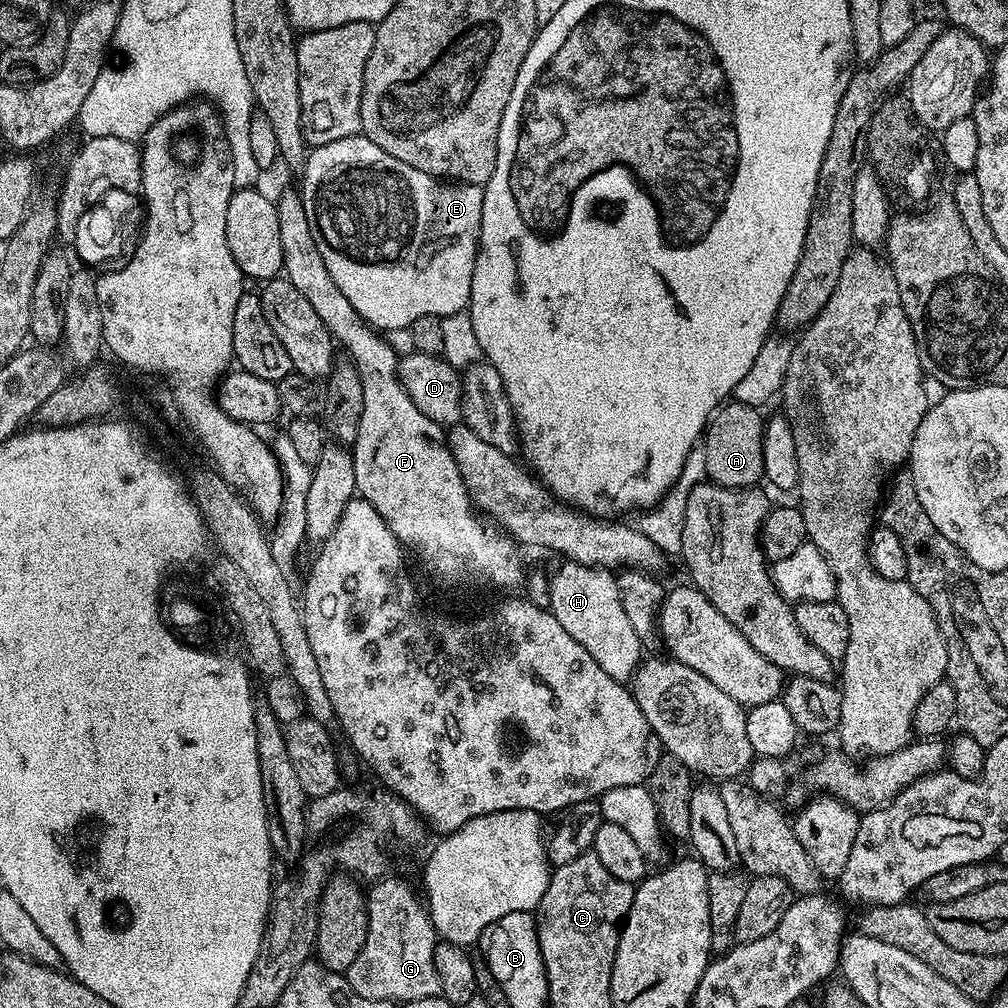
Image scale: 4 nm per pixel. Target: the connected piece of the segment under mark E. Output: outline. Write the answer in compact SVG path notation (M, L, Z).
M363 134L315 145L307 153L302 176L302 199L310 213L318 254L334 278L334 286L346 294L346 302L358 310L365 324L377 330L407 329L423 316L443 318L467 309L482 222L481 185L441 182L398 162Z

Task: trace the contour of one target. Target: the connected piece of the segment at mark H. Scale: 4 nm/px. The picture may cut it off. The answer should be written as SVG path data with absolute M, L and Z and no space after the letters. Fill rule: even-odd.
M564 562L564 565L550 576L546 593L550 611L558 622L562 622L562 630L574 638L588 651L590 658L610 674L610 678L621 682L633 679L634 673L641 663L640 644L642 638L630 626L630 618L626 618L626 610L622 610L622 598L611 571L603 567L588 568L584 564Z

